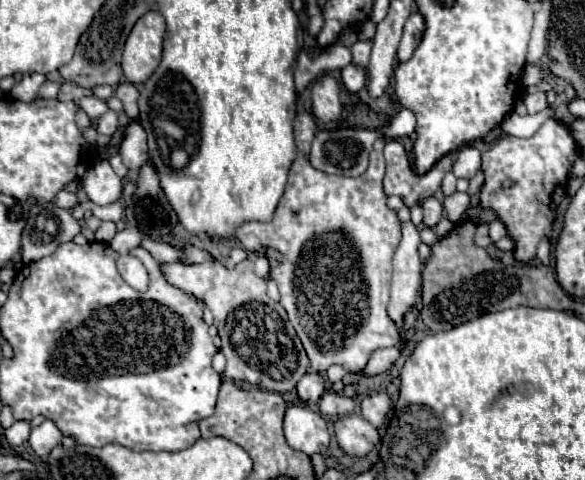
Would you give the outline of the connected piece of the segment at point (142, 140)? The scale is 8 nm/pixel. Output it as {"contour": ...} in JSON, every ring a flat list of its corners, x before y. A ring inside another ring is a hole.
{"contour":[[132,121,126,131,120,145,122,161,128,169,140,169,148,161,148,147,146,147,146,133,140,127,138,121]]}

